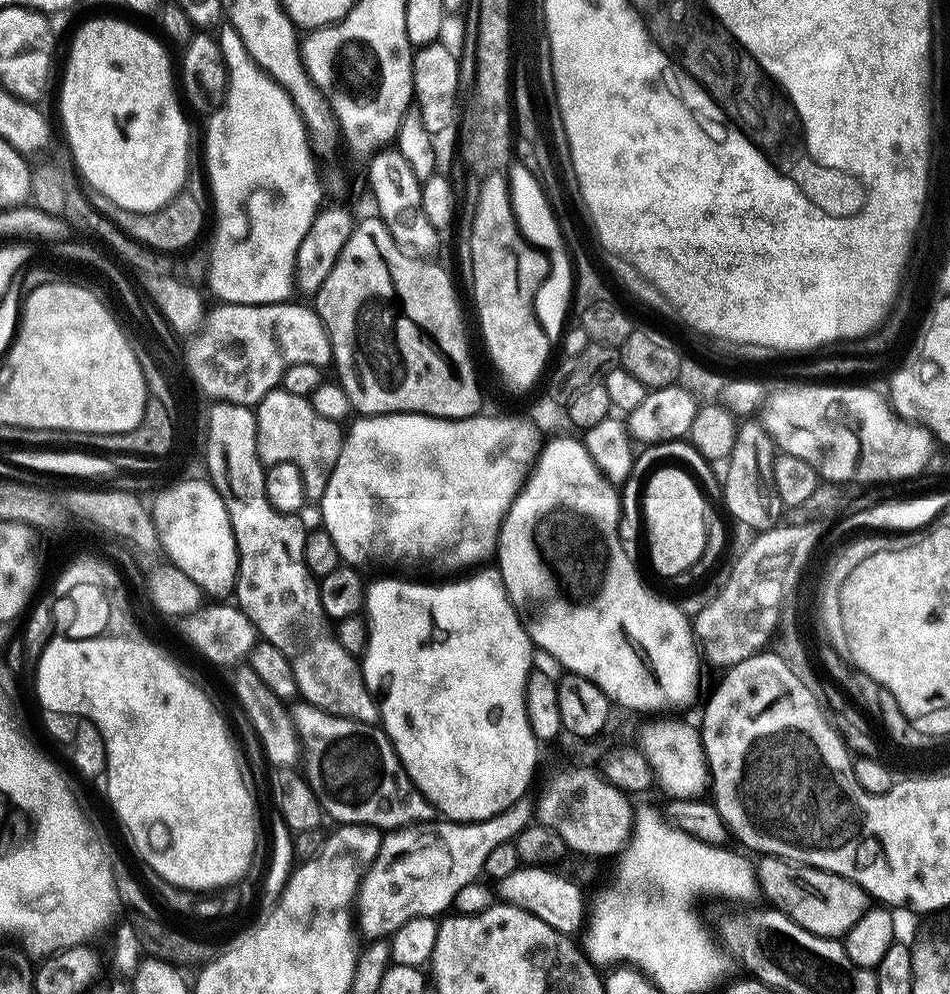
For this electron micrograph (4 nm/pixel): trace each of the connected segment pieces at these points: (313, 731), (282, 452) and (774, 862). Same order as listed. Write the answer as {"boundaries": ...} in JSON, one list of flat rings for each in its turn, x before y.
{"boundaries":[[[307,702,299,703,291,705,290,713,292,724,296,728,299,747,303,749,302,772,314,794,319,796,320,806,329,821,336,820,337,825,368,824,372,828,395,830,433,819,434,809,431,802,416,789,414,782,409,780,398,754,389,745,383,727,335,716]],[[275,390,265,394,255,405,256,445,260,461,266,466,278,462,294,462,302,470,304,498,308,502,318,502,326,494,330,474,338,462,338,454,344,445,345,433,340,424,330,422,314,410,307,396]],[[765,856,759,862,761,864,755,865,756,883,762,896,772,903,769,905,775,911,786,914,798,926,802,926,802,930,810,930,810,934,843,938,850,930,850,926,854,926,854,922,858,922,858,918,862,918,862,914,870,907,868,893,861,890,853,880,847,880,821,868,807,868,805,864,793,864,792,861,782,860,778,856]]]}

